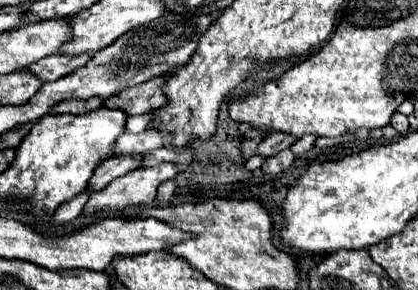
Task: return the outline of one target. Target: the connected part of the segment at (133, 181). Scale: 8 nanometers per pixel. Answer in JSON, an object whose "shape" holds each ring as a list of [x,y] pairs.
{"shape":[[[160,163],[150,169],[136,169],[128,175],[114,179],[102,191],[90,195],[82,209],[82,215],[96,215],[98,211],[124,211],[126,207],[150,205],[156,199],[156,189],[160,183],[176,175],[174,163]]]}

